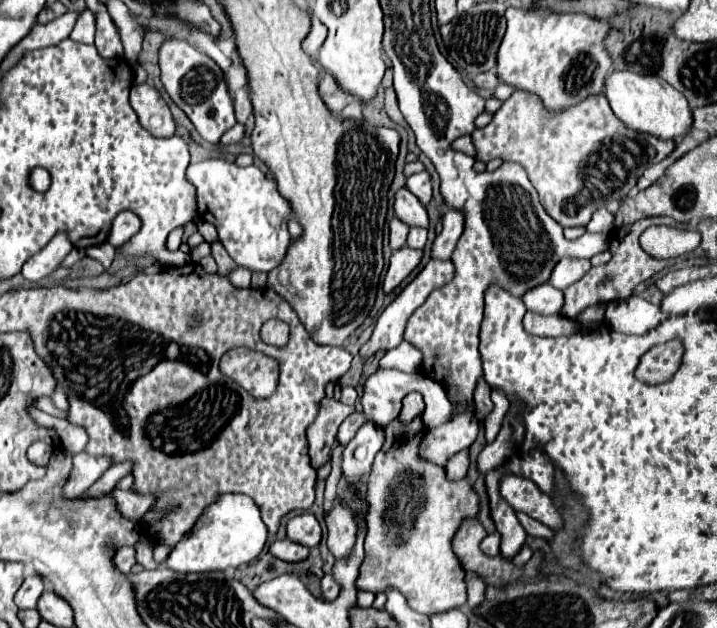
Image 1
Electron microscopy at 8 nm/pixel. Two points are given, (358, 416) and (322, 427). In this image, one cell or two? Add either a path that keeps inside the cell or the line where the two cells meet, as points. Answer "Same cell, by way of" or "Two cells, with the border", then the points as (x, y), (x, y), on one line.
Two cells, with the border (337, 444), (337, 434), (340, 425), (352, 413), (354, 413), (355, 410)

